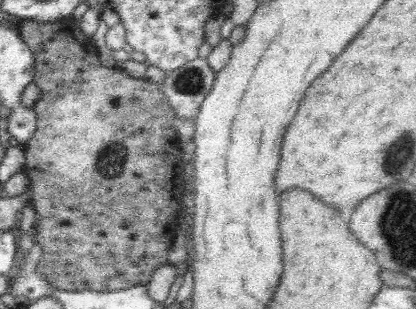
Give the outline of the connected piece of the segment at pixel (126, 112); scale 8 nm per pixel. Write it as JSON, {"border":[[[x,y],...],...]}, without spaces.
{"border":[[[68,17],[53,23],[37,22],[30,19],[23,20],[18,30],[20,37],[27,43],[34,56],[34,80],[40,87],[41,98],[35,104],[37,115],[37,132],[29,144],[23,145],[26,152],[25,173],[30,177],[31,199],[30,205],[38,212],[37,242],[44,253],[39,261],[37,270],[46,278],[47,282],[61,291],[109,292],[111,289],[125,289],[135,285],[147,285],[161,264],[169,263],[168,247],[171,244],[171,226],[177,222],[181,214],[180,198],[184,192],[184,172],[182,164],[184,158],[180,155],[181,142],[173,131],[172,120],[176,112],[169,104],[159,85],[137,79],[124,73],[118,66],[105,67],[100,63],[96,44],[85,36],[78,28],[77,21]]]}

